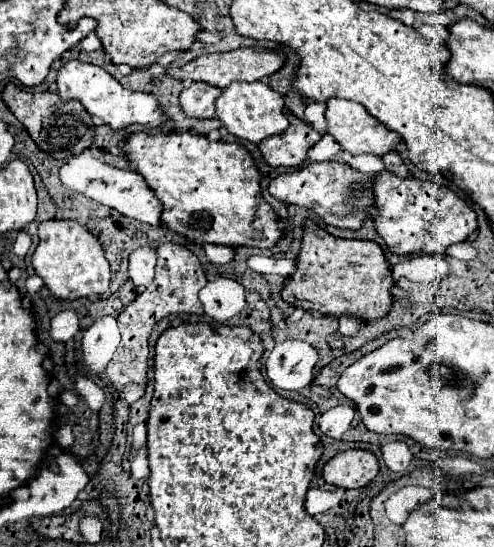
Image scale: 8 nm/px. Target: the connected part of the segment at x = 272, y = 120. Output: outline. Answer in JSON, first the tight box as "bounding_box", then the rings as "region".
{"bounding_box":[216,81,288,143],"region":[[[236,81],[224,89],[224,93],[216,101],[216,117],[228,129],[228,133],[238,139],[246,139],[250,143],[260,143],[270,135],[278,135],[288,127],[288,119],[282,113],[284,99],[278,91],[270,89],[266,83],[242,83]]]}

